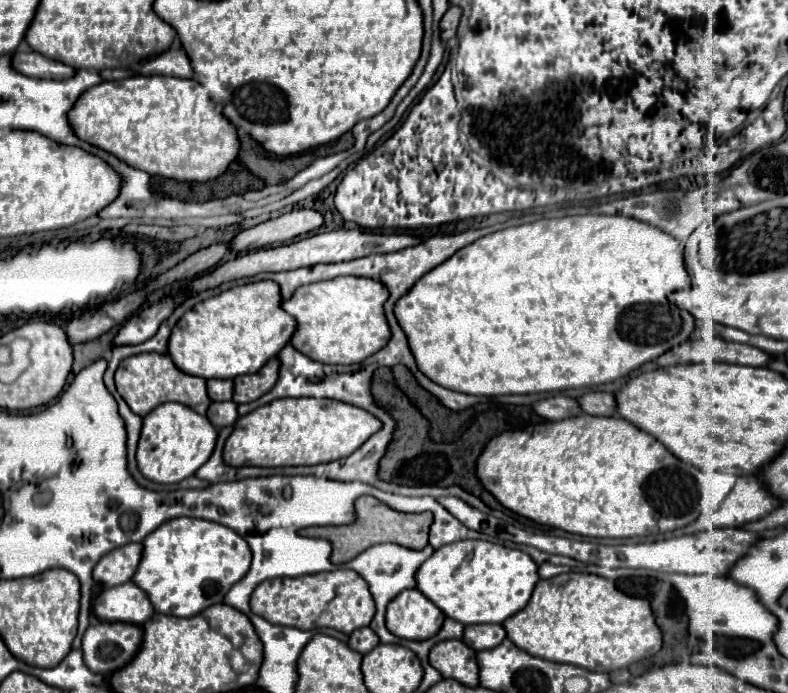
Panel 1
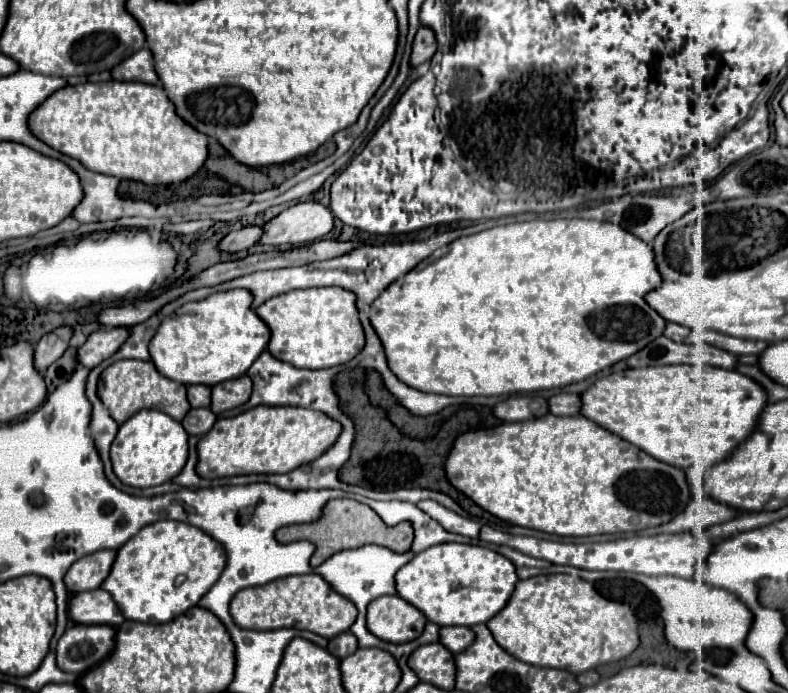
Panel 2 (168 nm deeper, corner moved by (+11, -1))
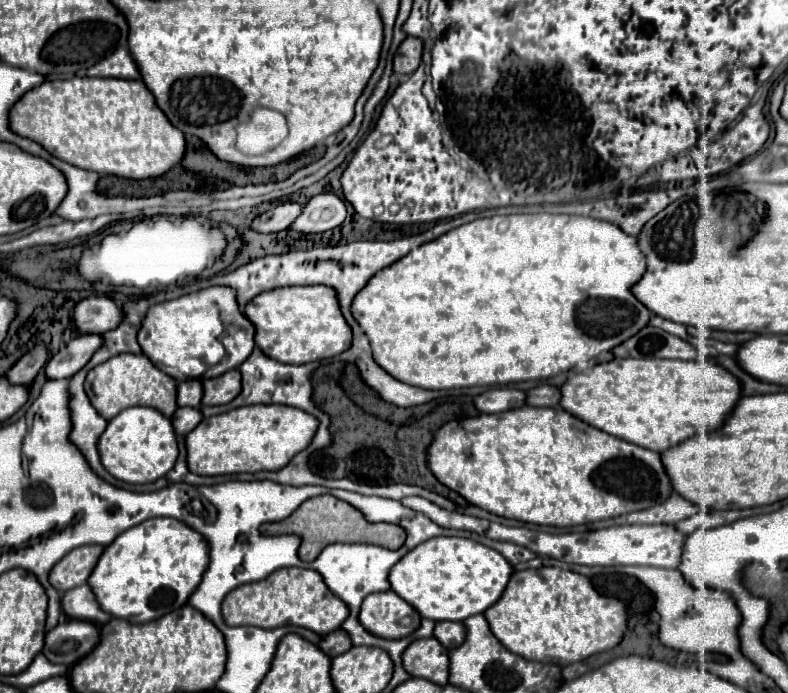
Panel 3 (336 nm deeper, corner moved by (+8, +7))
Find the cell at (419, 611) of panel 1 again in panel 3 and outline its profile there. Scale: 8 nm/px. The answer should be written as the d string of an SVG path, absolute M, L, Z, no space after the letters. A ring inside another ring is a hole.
M392 590L370 594L362 602L360 624L378 638L404 638L420 626L420 614Z

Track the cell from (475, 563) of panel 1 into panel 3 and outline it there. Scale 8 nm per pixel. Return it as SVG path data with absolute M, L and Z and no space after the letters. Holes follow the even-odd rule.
M432 538L410 550L388 574L390 588L402 596L422 618L440 622L462 622L468 616L482 614L504 592L512 566L496 550L470 538Z

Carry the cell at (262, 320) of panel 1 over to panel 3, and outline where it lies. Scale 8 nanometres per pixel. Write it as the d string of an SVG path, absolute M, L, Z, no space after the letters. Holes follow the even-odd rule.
M212 286L148 308L138 332L138 344L142 354L170 378L178 382L206 380L238 368L248 358L254 350L254 326L240 312L232 288Z

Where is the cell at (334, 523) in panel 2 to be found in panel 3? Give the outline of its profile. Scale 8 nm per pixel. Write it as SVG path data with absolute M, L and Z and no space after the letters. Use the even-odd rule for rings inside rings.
M324 494L324 496L316 496L306 500L292 516L288 516L282 522L272 522L272 524L262 524L260 526L260 534L294 534L300 536L300 548L298 548L298 556L304 562L312 562L318 558L318 554L334 542L362 542L362 544L374 544L374 546L382 546L388 550L398 550L404 540L406 540L406 532L396 526L396 524L370 524L366 522L366 518L352 508L350 504Z

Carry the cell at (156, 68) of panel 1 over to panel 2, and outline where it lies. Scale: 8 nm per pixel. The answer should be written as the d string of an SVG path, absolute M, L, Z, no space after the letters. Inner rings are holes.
M145 46L119 66L113 68L113 80L133 80L145 84L159 84L159 74L155 70L155 60L151 50Z

